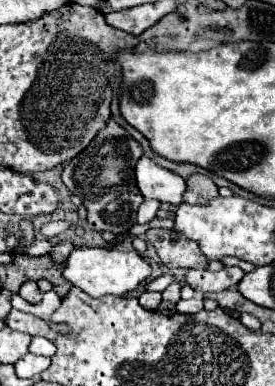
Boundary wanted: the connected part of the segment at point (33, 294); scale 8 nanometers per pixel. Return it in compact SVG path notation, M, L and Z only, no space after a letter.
M25 282L23 286L21 286L21 290L19 290L19 296L21 298L25 298L29 304L39 304L41 302L41 298L43 298L43 292L37 288L37 284L35 282Z

